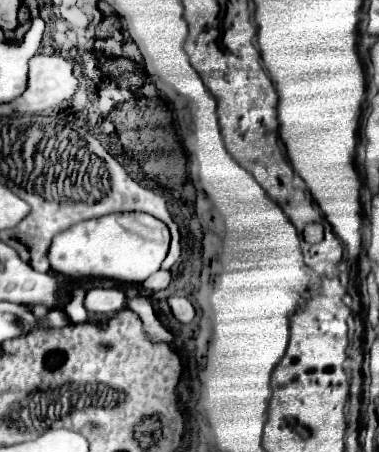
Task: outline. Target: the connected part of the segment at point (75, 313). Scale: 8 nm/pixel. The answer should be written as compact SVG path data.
M74 288L71 291L71 300L65 306L65 312L73 324L84 323L88 320L88 313L84 308L83 301L87 290L83 288Z

